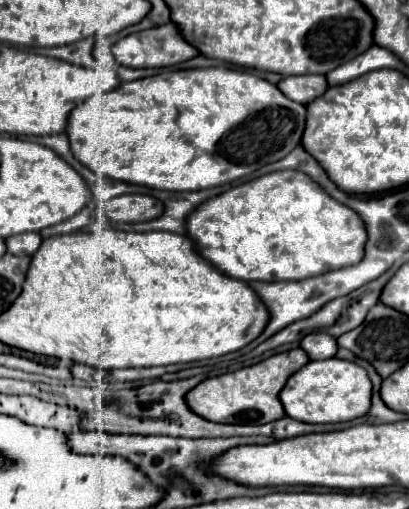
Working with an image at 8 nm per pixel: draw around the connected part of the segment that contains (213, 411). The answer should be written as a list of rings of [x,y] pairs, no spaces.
[[[295,348],[283,354],[275,354],[267,360],[257,362],[255,366],[241,368],[231,374],[215,376],[209,380],[203,380],[187,394],[189,408],[211,420],[211,422],[223,422],[223,424],[267,424],[275,422],[285,416],[283,404],[279,400],[279,392],[289,380],[293,372],[303,368],[309,362],[309,356],[305,350]]]

